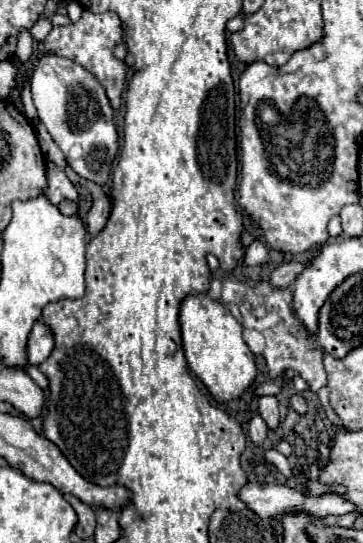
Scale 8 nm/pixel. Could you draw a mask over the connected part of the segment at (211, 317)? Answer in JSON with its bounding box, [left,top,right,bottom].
[180,294,254,404]

